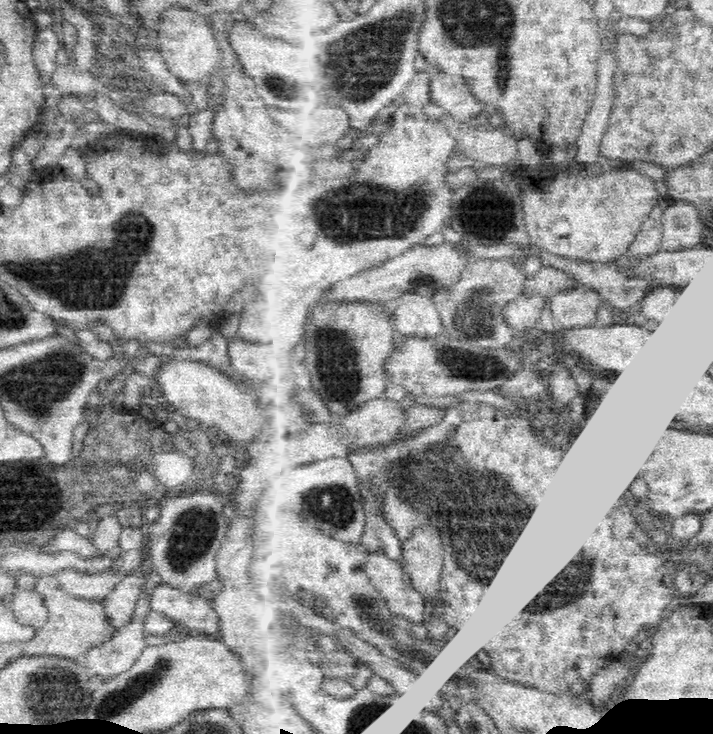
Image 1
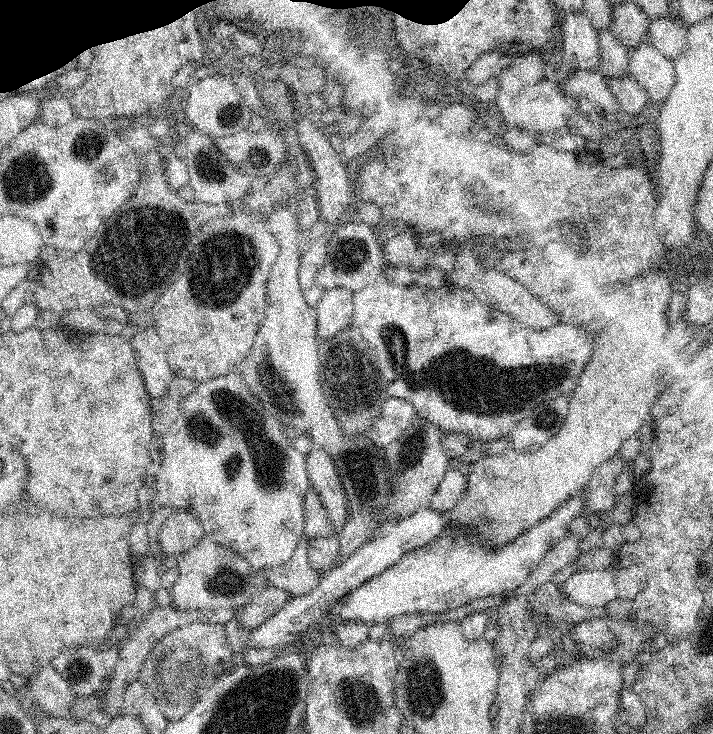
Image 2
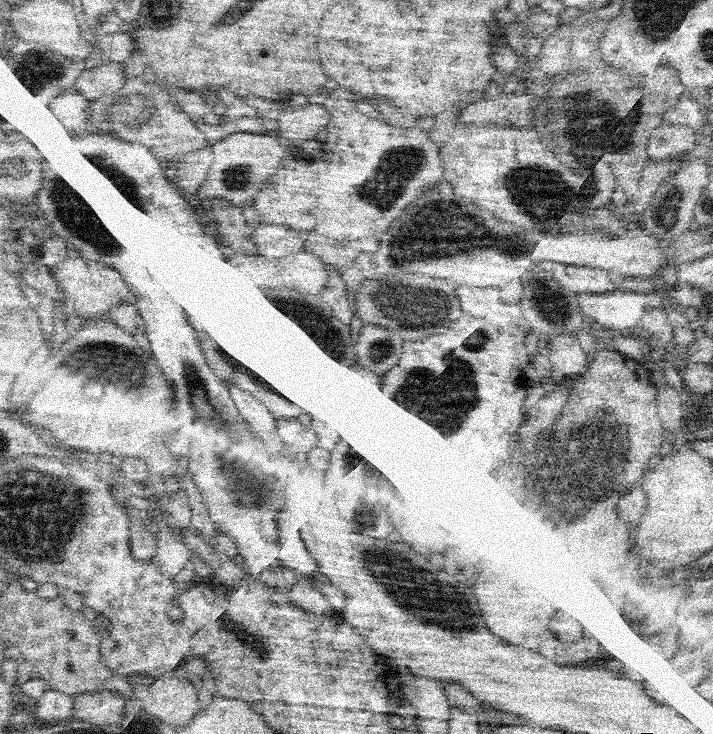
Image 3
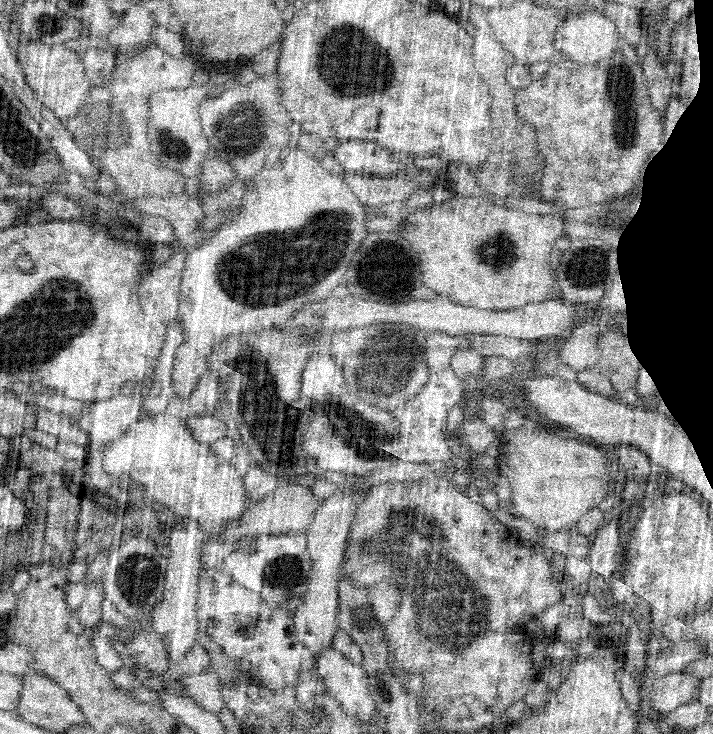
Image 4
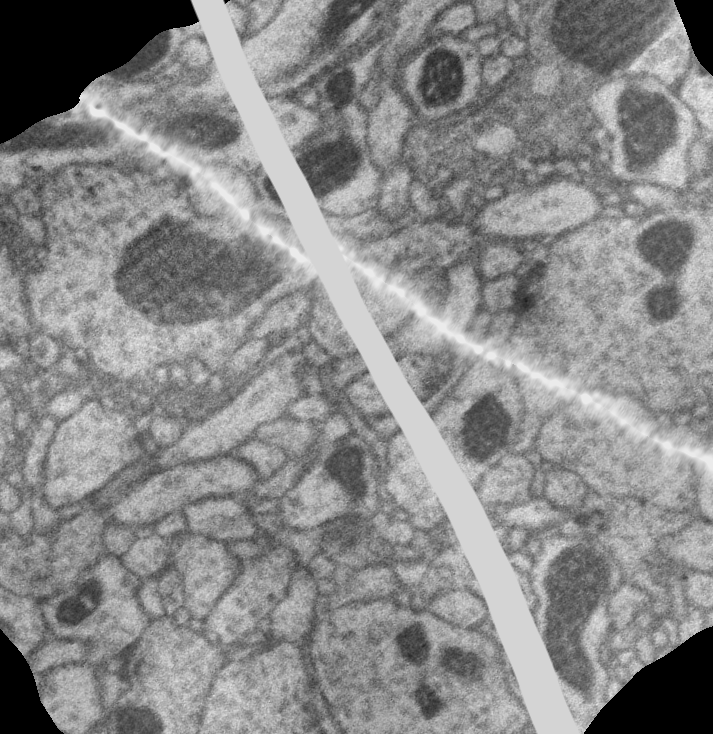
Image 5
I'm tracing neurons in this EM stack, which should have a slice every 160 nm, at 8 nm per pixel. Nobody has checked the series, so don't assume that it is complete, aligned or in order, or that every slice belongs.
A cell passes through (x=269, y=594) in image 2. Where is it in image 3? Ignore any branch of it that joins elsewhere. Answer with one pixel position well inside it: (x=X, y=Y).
(x=232, y=228)

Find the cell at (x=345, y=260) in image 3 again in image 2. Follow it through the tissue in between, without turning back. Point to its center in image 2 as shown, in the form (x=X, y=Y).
(x=315, y=524)

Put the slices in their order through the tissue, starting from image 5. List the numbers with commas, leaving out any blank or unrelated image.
5, 1, 4, 2, 3

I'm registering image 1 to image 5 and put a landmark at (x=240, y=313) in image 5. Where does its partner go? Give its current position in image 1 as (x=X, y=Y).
(x=446, y=454)

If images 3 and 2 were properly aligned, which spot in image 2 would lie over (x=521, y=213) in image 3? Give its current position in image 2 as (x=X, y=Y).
(x=231, y=300)

